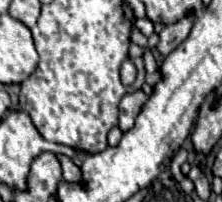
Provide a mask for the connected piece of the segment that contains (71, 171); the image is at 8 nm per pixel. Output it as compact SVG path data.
M59 154L59 156L57 156L57 160L61 160L63 178L65 178L67 182L79 182L79 180L81 180L81 172L79 172L79 168L77 168L77 166L67 158L67 156Z

